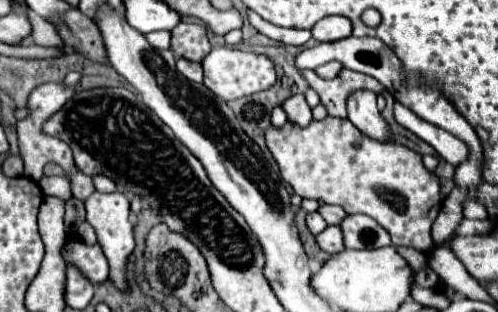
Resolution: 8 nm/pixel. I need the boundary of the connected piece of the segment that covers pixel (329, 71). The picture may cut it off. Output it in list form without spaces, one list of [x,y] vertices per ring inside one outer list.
[[[331,61],[331,63],[327,63],[327,65],[317,67],[315,73],[317,73],[321,79],[331,79],[331,77],[335,77],[335,75],[339,73],[339,69],[341,69],[341,65],[339,65],[337,61]]]

